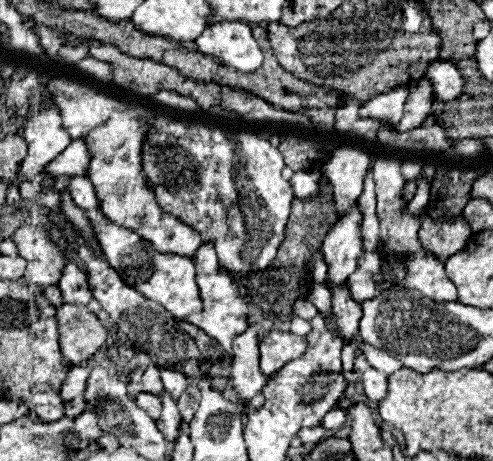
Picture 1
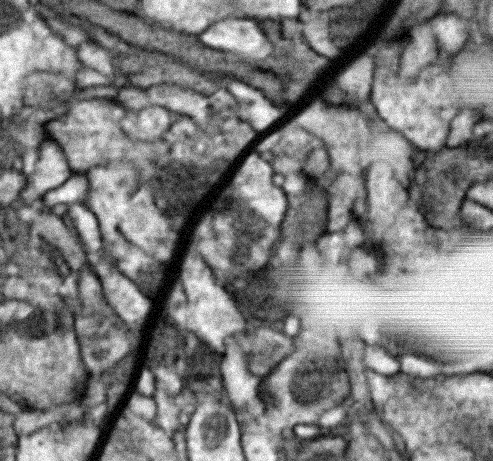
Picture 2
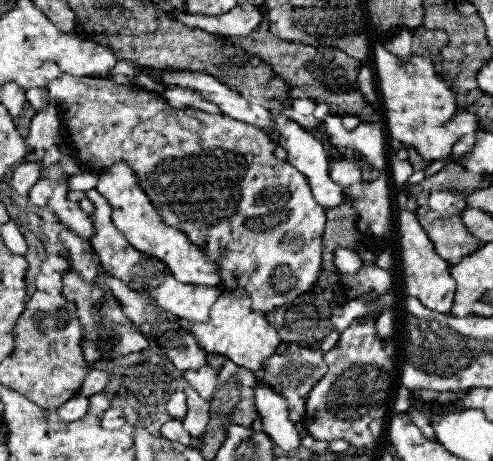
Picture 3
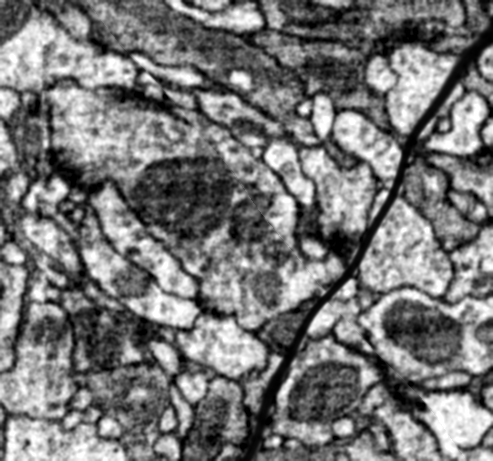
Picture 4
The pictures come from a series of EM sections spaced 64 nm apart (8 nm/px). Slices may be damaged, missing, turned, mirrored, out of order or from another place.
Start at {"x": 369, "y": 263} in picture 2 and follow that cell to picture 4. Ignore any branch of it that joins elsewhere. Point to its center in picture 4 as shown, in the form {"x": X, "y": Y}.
{"x": 239, "y": 231}

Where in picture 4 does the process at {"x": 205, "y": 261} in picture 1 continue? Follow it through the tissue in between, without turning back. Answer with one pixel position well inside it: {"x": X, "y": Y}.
{"x": 217, "y": 341}

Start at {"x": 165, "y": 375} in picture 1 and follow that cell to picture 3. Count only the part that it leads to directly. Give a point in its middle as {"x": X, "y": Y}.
{"x": 203, "y": 381}

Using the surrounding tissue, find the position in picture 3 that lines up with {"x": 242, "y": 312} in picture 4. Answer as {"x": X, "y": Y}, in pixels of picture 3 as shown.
{"x": 255, "y": 301}

